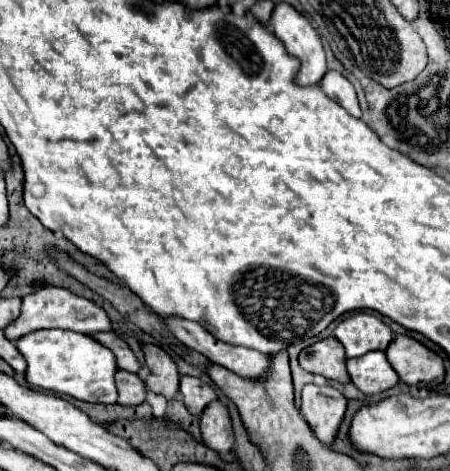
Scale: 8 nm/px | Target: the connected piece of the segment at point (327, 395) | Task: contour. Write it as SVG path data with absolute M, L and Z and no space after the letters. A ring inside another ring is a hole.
M305 384L301 394L301 416L313 430L313 434L323 442L331 444L335 432L345 416L347 398L333 386Z

